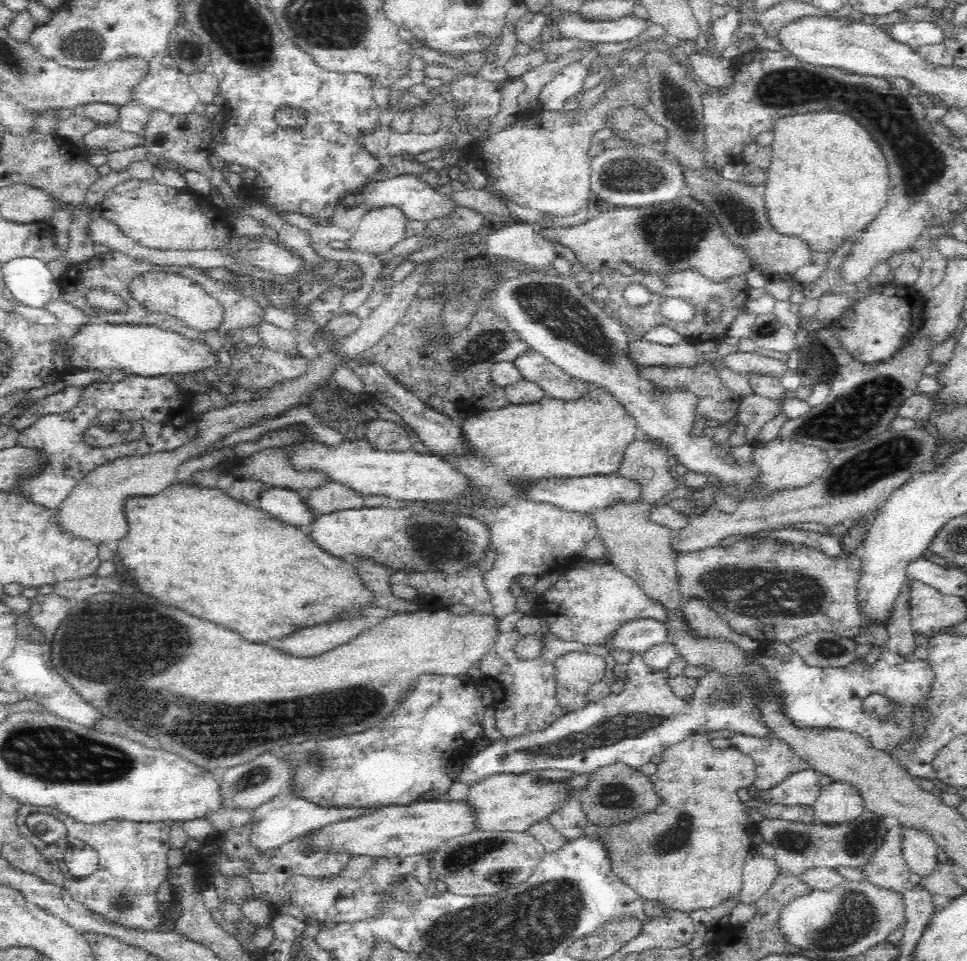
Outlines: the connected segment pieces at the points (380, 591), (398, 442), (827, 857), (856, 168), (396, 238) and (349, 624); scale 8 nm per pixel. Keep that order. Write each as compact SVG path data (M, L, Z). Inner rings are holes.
M354 559L360 566L358 569L362 581L366 582L366 585L374 593L374 597L376 597L375 607L392 610L398 614L406 613L406 602L391 602L392 592L388 581L393 572L386 570L384 567L378 567L374 563L366 561L366 559Z
M375 420L368 426L366 437L368 445L374 451L380 452L404 452L410 449L414 442L403 425L388 420Z
M864 811L858 818L851 820L849 823L838 825L837 827L824 828L822 823L814 823L813 825L806 825L797 822L788 822L780 819L764 818L757 823L756 831L758 831L765 842L769 842L774 846L775 860L782 870L786 869L788 874L798 875L806 868L812 866L828 867L835 869L836 867L856 867L864 864L872 852L884 842L884 836L887 828L885 827L884 816L870 811Z
M834 109L779 117L771 131L774 140L764 195L770 222L778 232L801 236L818 250L818 257L833 253L844 238L857 237L887 203L889 173L884 153L865 125L850 114L834 112Z
M382 204L368 209L360 218L358 230L349 240L349 249L381 255L407 237L407 214L397 206Z
M362 618L341 620L320 624L314 628L304 628L284 638L267 641L266 644L289 658L311 658L345 644L346 640L367 629L368 622Z

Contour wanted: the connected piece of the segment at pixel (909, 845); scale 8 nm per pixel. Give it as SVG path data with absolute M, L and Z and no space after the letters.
M900 826L902 829L901 849L910 872L918 875L930 875L937 869L936 845L932 837L923 830L912 826Z

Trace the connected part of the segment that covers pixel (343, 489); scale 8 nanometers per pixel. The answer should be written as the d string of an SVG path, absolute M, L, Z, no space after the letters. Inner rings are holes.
M330 481L325 487L312 491L308 503L317 509L317 514L324 515L348 509L364 507L364 492L352 488L341 481Z

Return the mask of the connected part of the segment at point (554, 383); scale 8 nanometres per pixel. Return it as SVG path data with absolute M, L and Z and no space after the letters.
M534 349L526 351L513 361L520 369L521 375L541 385L547 396L575 400L576 397L583 396L584 392L597 387L566 374Z

